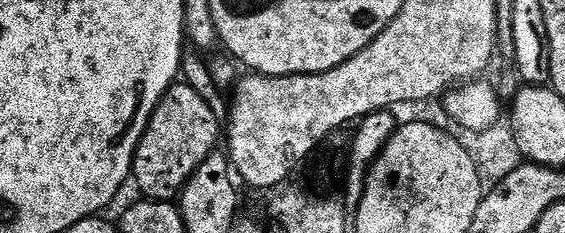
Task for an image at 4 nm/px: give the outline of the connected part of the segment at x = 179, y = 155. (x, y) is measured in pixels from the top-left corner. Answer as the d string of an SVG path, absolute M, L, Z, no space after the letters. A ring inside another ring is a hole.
M183 81L176 82L168 88L165 96L159 101L158 107L154 109L135 152L132 178L142 192L140 194L148 200L172 202L182 192L183 186L187 184L197 167L216 150L215 143L218 135L220 138L221 122L216 119L215 113L193 88Z

